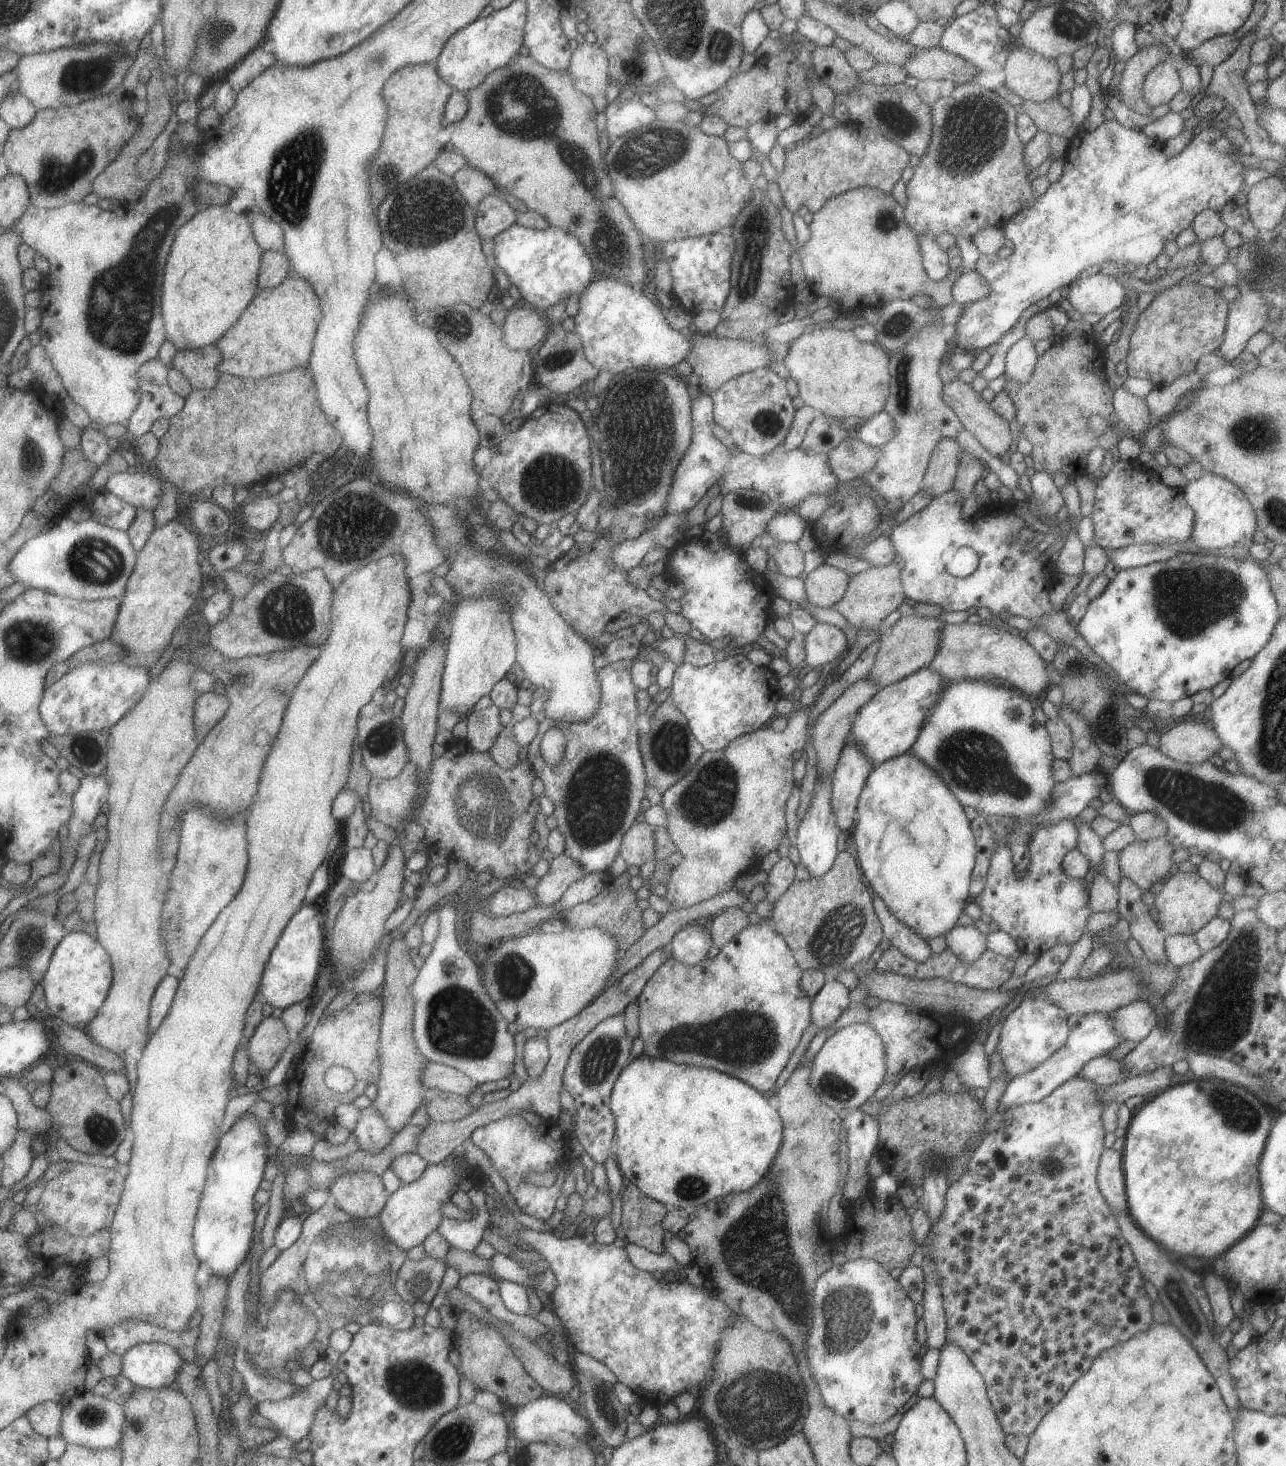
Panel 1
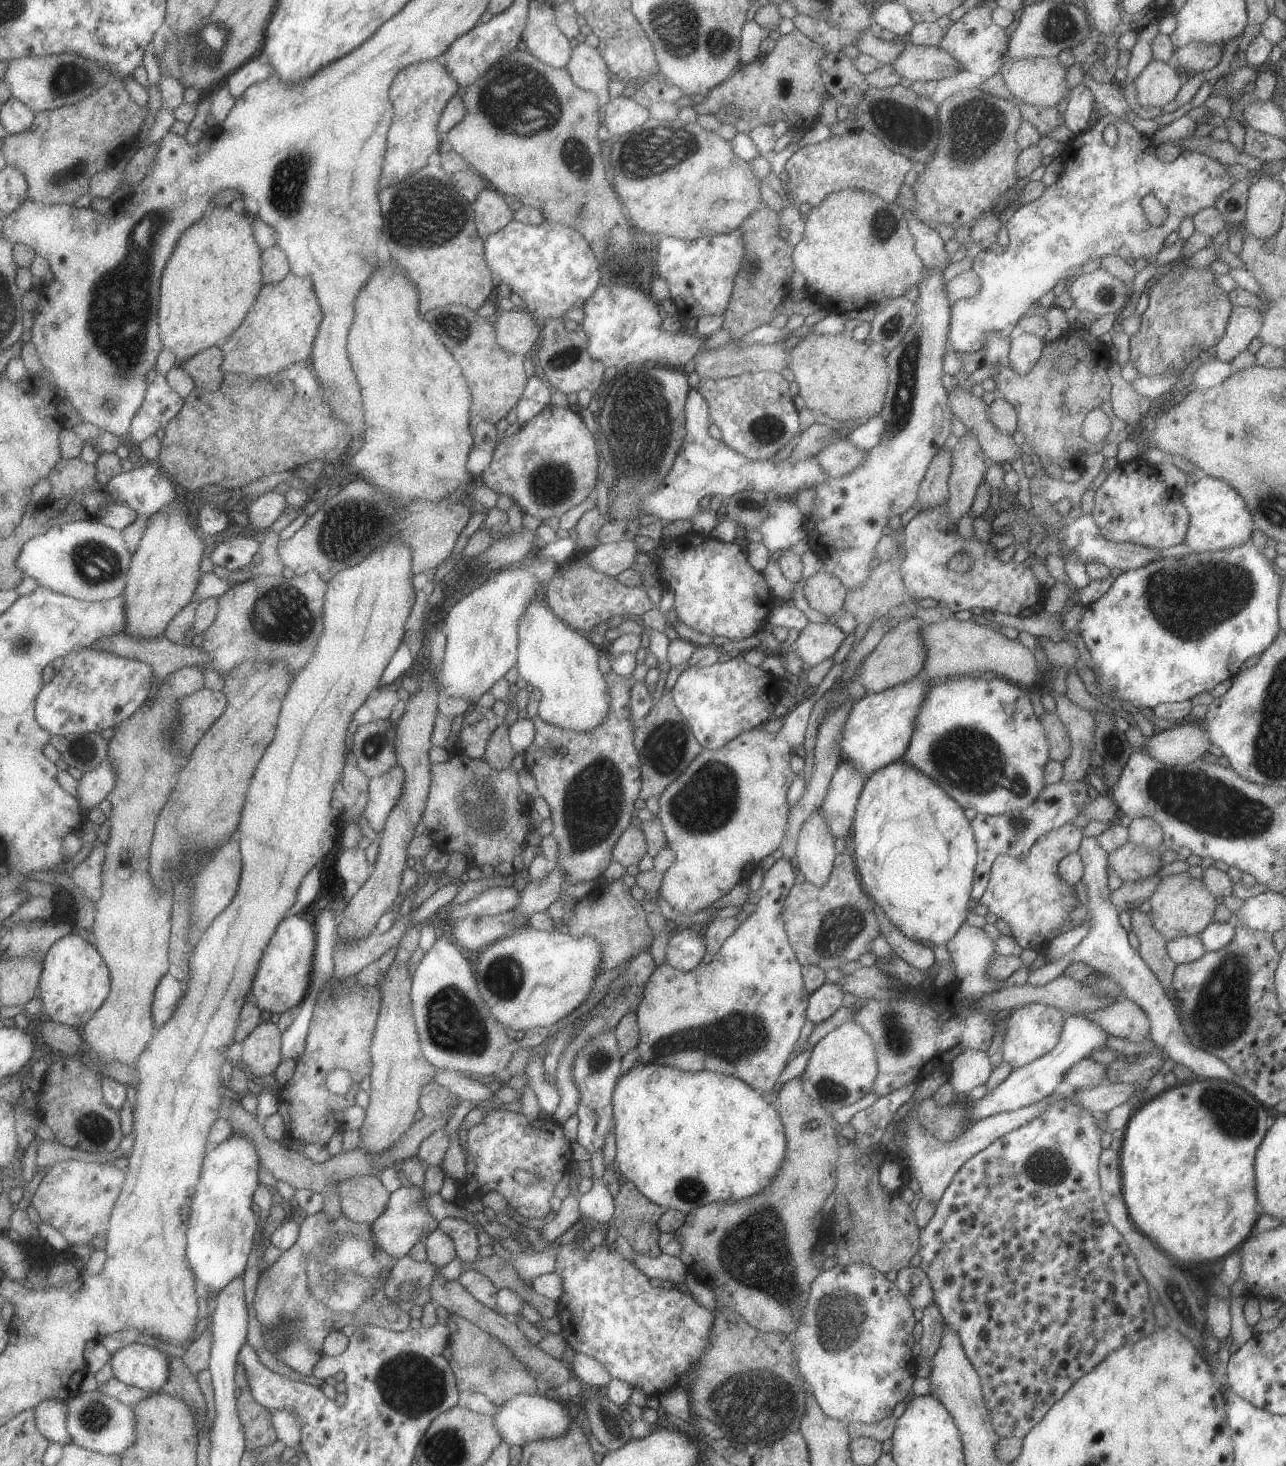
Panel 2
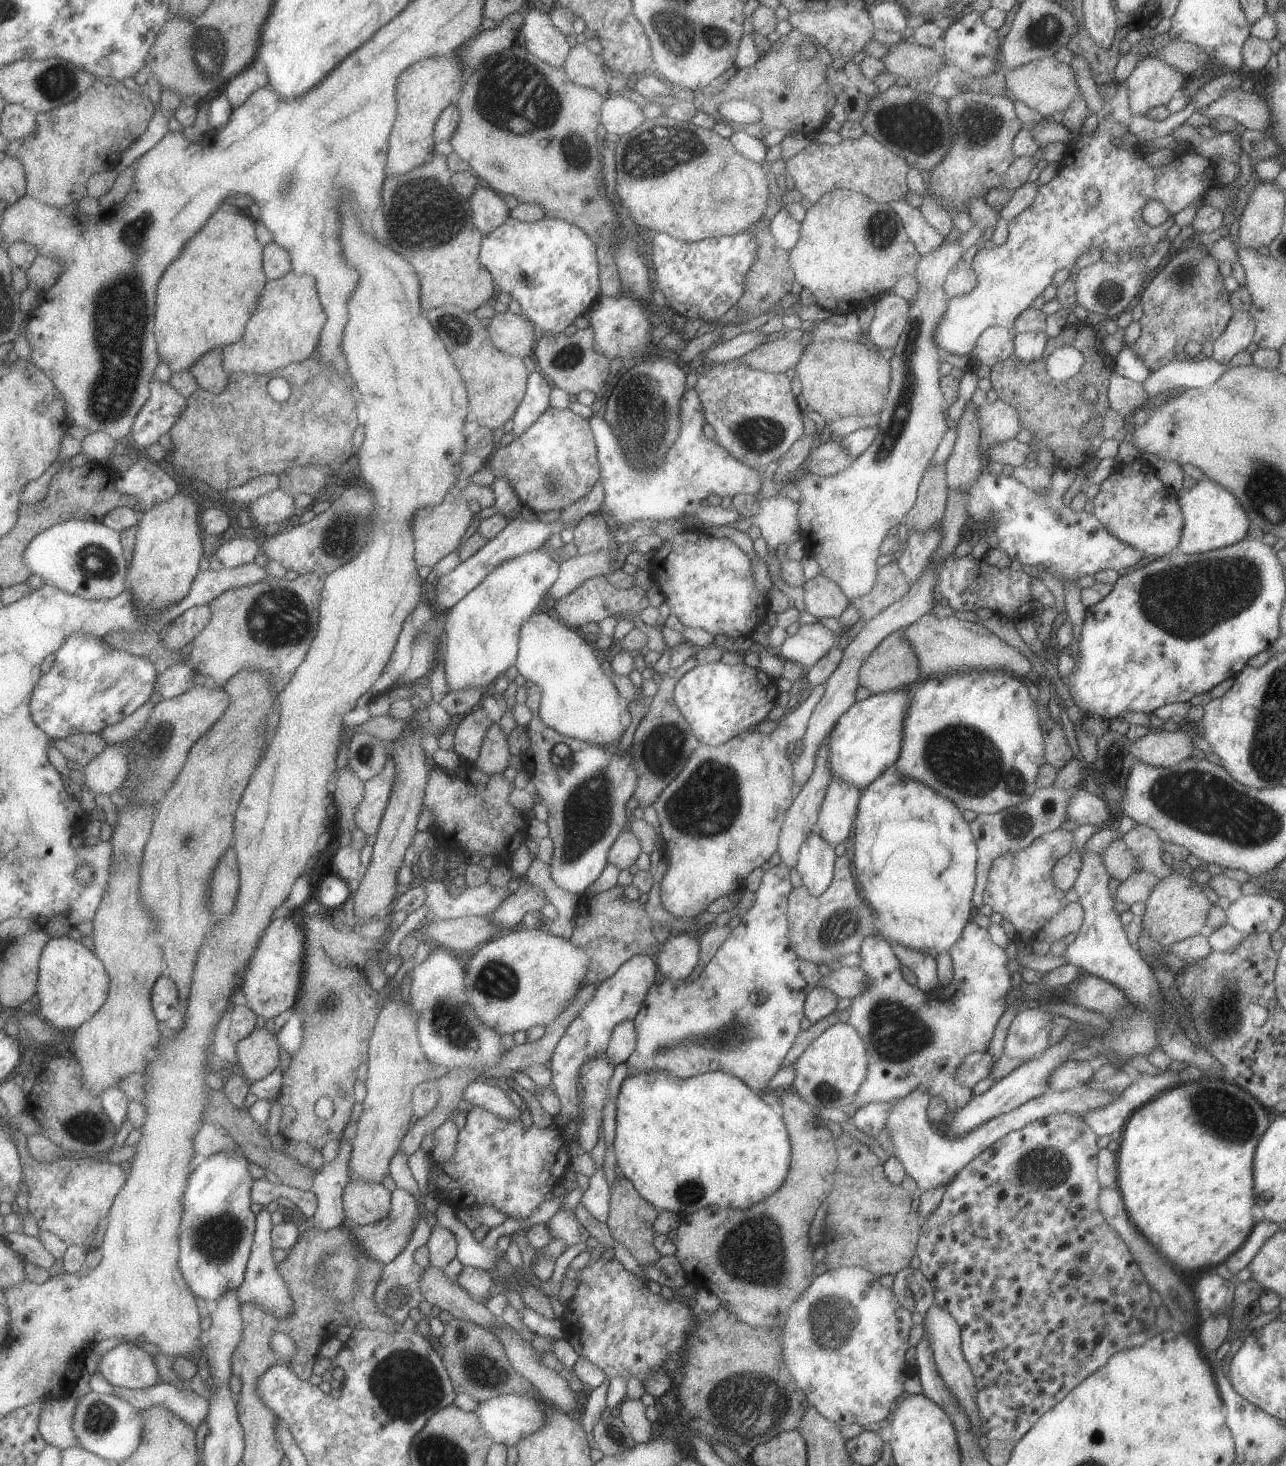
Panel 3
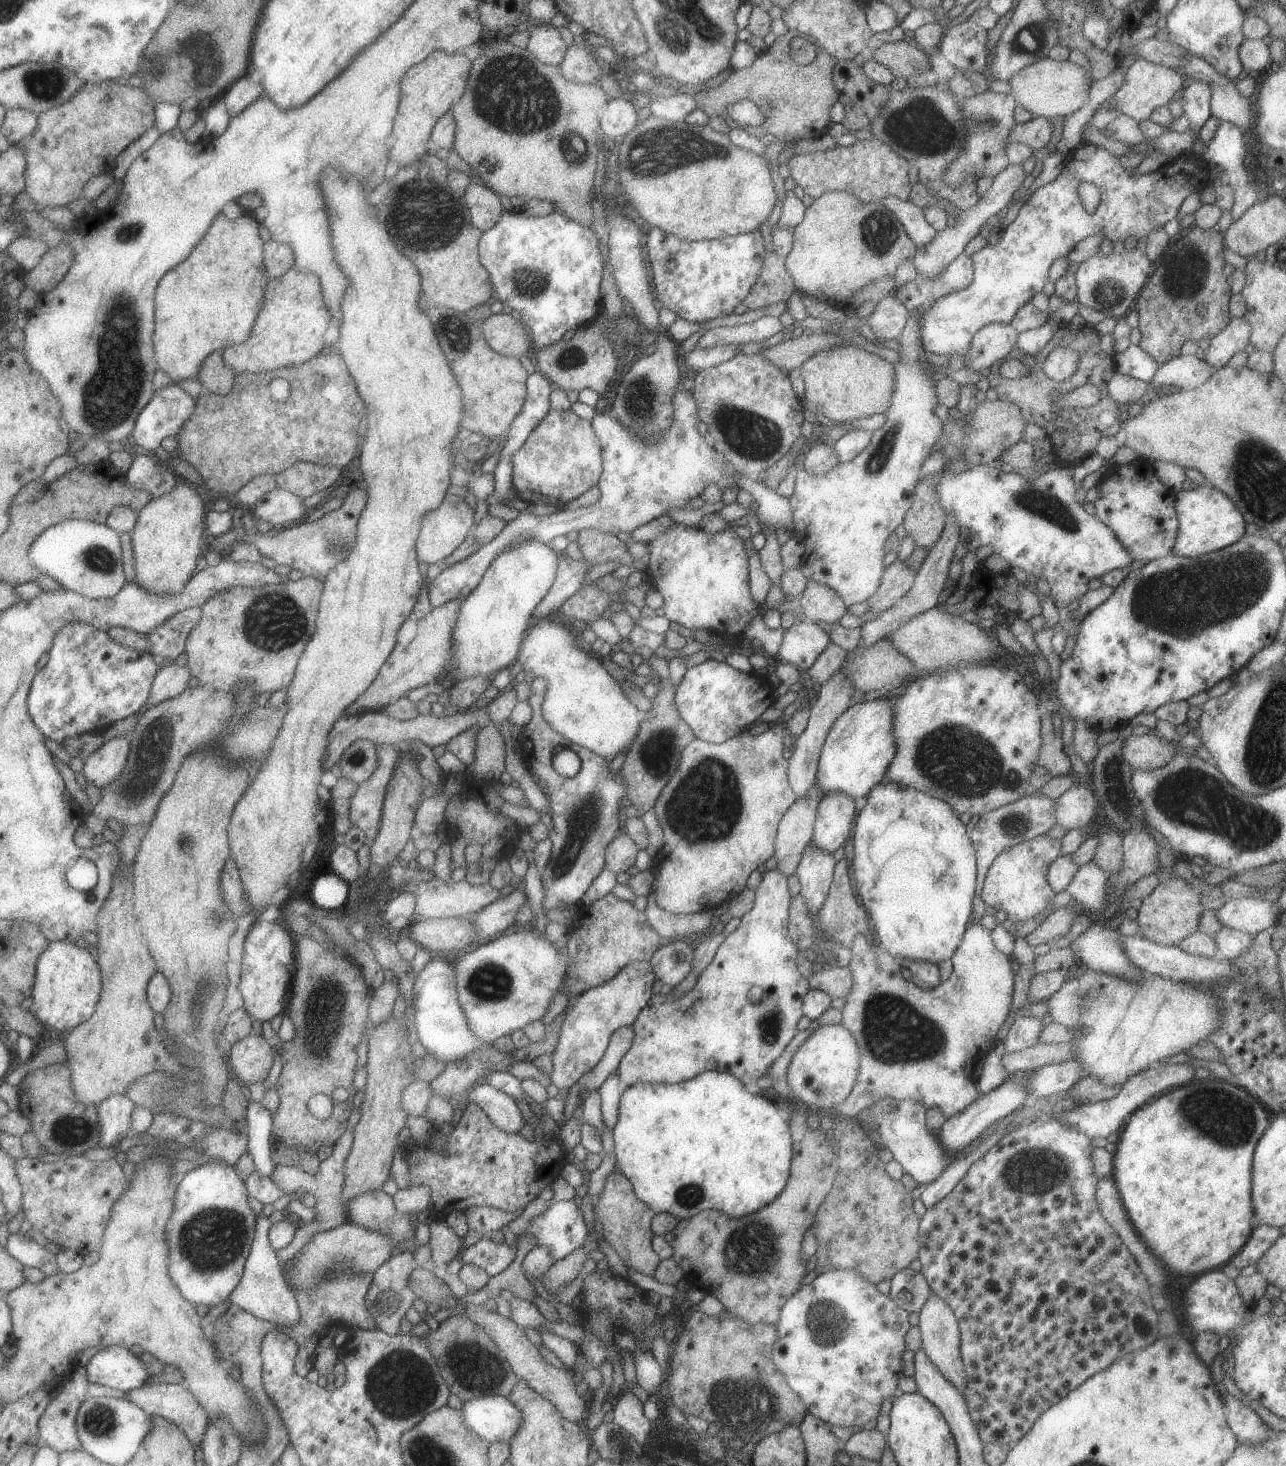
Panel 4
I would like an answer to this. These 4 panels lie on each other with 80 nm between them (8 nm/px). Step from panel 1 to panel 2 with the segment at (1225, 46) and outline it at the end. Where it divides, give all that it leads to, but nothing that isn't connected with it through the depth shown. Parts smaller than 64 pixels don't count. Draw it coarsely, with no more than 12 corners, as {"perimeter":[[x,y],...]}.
{"perimeter":[[1188,40],[1173,48],[1183,72],[1203,72],[1219,62],[1221,43]]}

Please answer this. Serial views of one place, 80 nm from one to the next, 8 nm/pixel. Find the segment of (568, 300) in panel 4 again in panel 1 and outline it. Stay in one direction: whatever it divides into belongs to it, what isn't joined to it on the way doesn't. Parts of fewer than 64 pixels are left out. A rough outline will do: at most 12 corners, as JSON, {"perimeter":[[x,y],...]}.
{"perimeter":[[511,224],[493,268],[547,311],[597,274],[582,244],[555,227]]}

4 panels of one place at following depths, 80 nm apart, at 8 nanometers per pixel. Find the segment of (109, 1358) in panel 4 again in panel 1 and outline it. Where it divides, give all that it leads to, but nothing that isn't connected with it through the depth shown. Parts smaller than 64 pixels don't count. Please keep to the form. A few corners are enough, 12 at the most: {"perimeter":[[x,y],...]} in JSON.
{"perimeter":[[141,1343],[123,1356],[135,1386],[174,1386],[186,1358],[167,1343]]}

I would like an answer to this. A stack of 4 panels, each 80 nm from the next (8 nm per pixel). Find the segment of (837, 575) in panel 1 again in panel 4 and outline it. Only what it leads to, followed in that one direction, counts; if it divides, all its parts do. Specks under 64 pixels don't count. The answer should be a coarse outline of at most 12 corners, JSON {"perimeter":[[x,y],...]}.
{"perimeter":[[806,582],[800,596],[807,621],[832,624],[847,616],[833,589]]}

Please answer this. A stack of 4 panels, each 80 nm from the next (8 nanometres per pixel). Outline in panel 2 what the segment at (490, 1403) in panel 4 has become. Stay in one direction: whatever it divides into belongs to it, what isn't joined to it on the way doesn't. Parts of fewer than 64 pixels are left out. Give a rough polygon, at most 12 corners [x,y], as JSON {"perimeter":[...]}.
{"perimeter":[[517,1395],[493,1417],[502,1442],[562,1437],[570,1426],[557,1400]]}

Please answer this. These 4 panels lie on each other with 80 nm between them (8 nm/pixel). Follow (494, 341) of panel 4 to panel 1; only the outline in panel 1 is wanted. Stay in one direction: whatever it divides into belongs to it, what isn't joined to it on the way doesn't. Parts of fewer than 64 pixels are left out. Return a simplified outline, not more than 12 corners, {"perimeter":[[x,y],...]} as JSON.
{"perimeter":[[510,310],[501,326],[504,343],[527,352],[550,329],[544,312]]}

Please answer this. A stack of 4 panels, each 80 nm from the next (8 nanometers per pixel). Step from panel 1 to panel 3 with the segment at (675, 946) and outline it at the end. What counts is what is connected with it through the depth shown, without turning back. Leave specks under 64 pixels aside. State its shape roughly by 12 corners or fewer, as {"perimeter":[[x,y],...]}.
{"perimeter":[[682,932],[659,946],[664,977],[685,979],[695,968],[700,944]]}

